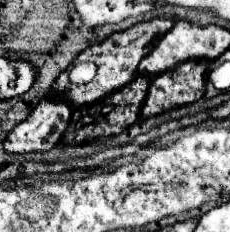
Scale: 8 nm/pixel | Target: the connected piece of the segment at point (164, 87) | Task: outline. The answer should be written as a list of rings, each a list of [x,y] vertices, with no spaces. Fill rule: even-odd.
[[[192,60],[156,76],[148,88],[140,116],[150,118],[192,104],[204,96],[208,62]]]

